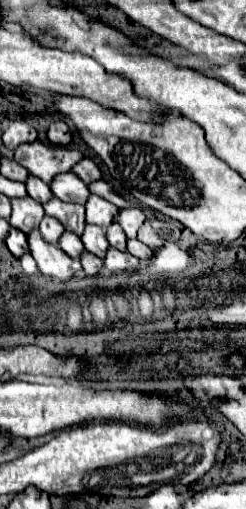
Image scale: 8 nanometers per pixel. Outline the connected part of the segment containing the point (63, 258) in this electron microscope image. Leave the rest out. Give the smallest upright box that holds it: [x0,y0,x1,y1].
[28,230,80,282]

